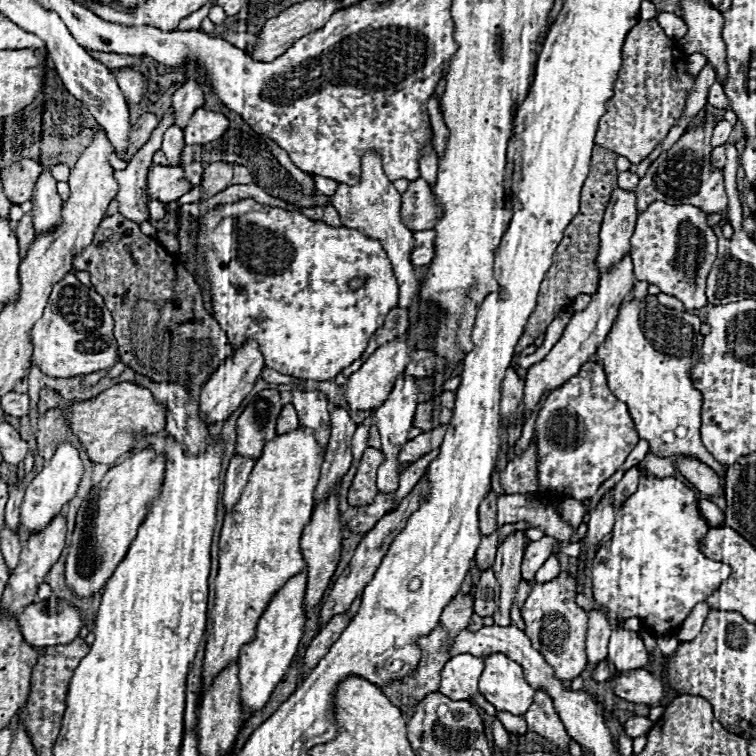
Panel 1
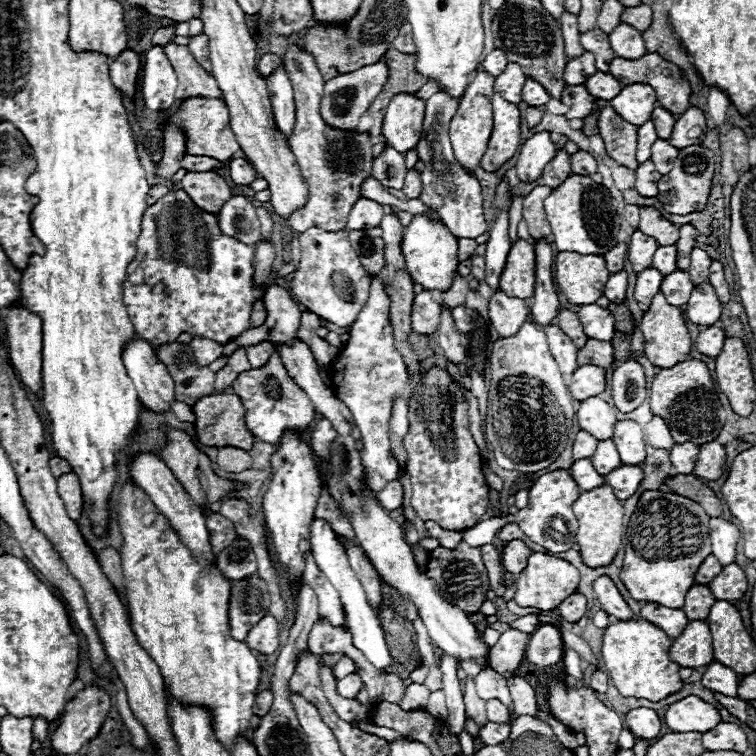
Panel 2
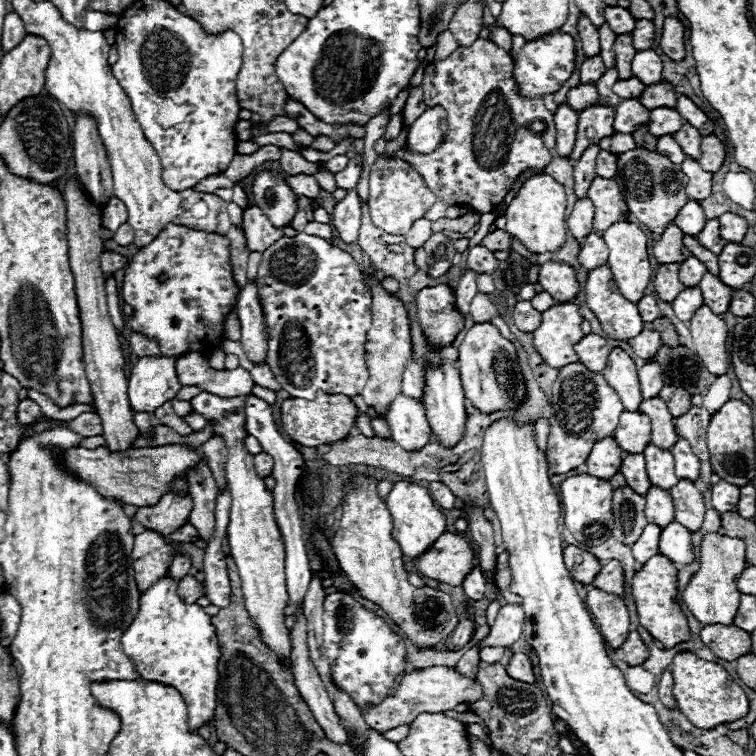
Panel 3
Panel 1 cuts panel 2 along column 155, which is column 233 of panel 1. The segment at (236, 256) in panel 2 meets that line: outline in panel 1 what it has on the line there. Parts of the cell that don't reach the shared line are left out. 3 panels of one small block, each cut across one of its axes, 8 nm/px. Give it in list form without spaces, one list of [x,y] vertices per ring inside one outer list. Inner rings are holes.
[[[240,200],[236,204],[224,204],[224,206],[218,206],[210,212],[206,212],[206,216],[202,216],[202,218],[194,218],[194,220],[192,218],[182,218],[182,220],[188,224],[188,230],[194,238],[194,242],[196,242],[196,246],[204,254],[206,274],[208,274],[210,292],[212,292],[212,314],[218,320],[220,328],[226,332],[230,344],[240,346],[248,338],[256,340],[260,344],[260,352],[266,360],[266,366],[280,372],[280,374],[302,378],[302,380],[334,378],[340,370],[348,368],[354,360],[358,360],[362,356],[362,352],[368,346],[370,336],[384,324],[386,314],[398,304],[398,282],[394,278],[390,260],[386,258],[386,252],[384,252],[382,244],[378,240],[370,240],[360,230],[350,230],[350,228],[344,228],[344,226],[342,228],[330,228],[324,222],[308,220],[300,212],[284,212],[280,208],[270,208],[270,206],[256,204],[254,200]],[[354,278],[362,278],[364,284],[360,288],[352,288],[350,282]]]

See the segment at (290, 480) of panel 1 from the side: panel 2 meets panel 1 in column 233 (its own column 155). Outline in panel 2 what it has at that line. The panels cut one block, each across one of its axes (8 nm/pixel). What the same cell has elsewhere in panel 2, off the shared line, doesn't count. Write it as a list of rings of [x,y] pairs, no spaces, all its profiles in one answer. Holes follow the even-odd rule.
[[[124,486],[118,506],[116,522],[124,536],[122,570],[132,632],[138,644],[158,664],[168,694],[174,700],[212,708],[216,740],[232,752],[236,736],[248,736],[250,730],[260,664],[252,650],[230,634],[230,580],[218,572],[216,564],[208,566],[206,560],[192,560],[188,548],[178,540],[168,520],[158,514],[142,488]]]

